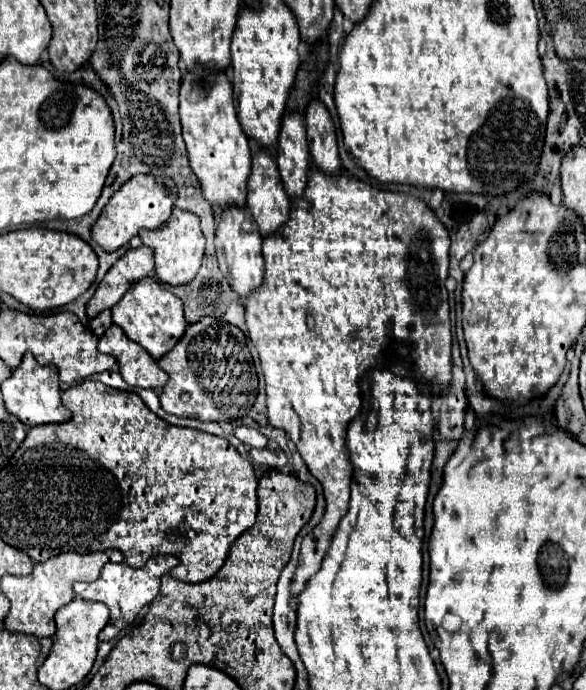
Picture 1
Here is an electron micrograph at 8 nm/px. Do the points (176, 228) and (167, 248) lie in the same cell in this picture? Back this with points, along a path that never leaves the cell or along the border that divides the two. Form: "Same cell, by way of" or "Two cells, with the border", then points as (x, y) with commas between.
Same cell, by way of (172, 237)

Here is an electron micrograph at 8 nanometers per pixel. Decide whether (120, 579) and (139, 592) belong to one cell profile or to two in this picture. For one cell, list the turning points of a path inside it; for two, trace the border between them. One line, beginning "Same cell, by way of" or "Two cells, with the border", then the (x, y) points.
Same cell, by way of (128, 589)

